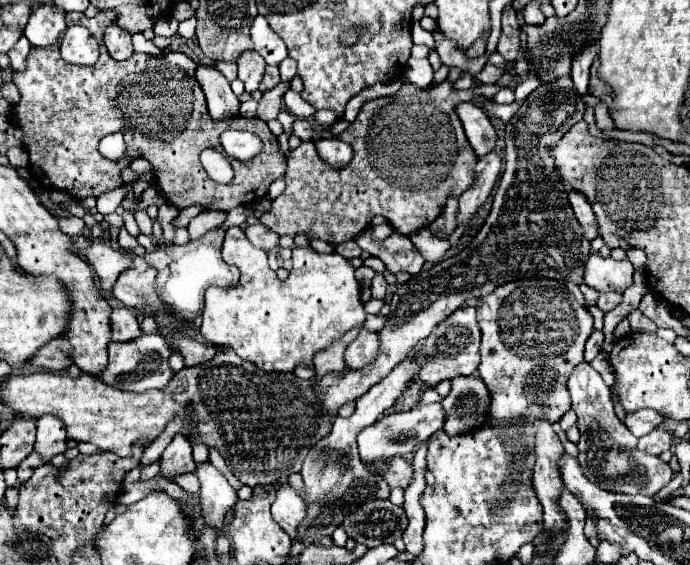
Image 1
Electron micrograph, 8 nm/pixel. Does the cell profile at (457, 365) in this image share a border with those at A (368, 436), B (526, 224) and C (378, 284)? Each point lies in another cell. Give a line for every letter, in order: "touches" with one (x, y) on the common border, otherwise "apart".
A: touches (402, 411)
B: touches (436, 325)
C: apart

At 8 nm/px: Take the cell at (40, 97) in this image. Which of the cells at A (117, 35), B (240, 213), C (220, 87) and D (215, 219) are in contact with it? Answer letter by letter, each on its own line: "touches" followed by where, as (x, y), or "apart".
A: touches (106, 46)
B: touches (239, 205)
C: touches (205, 98)
D: touches (216, 210)

